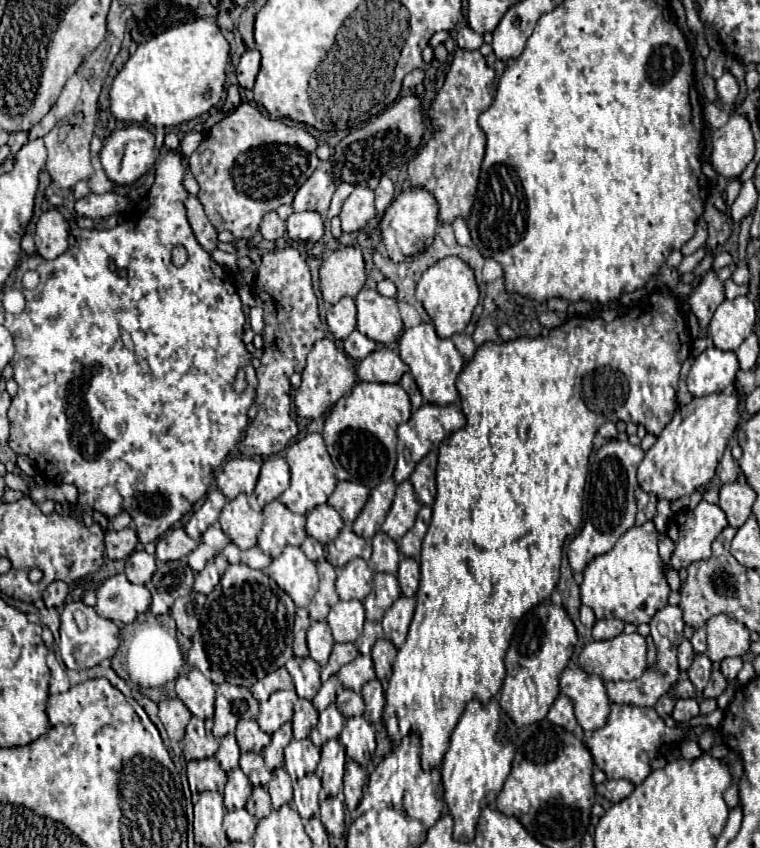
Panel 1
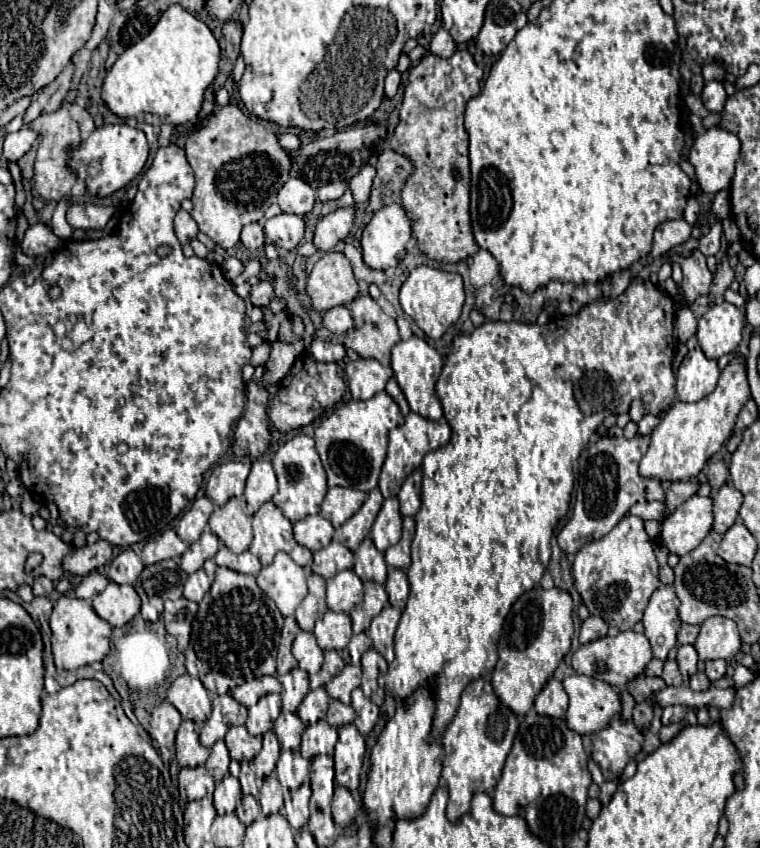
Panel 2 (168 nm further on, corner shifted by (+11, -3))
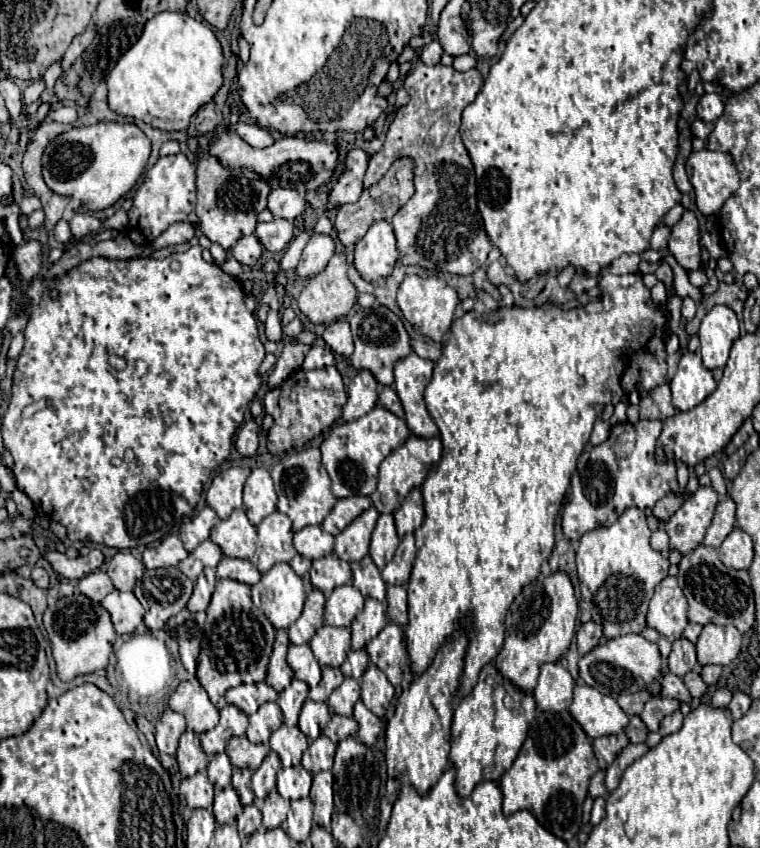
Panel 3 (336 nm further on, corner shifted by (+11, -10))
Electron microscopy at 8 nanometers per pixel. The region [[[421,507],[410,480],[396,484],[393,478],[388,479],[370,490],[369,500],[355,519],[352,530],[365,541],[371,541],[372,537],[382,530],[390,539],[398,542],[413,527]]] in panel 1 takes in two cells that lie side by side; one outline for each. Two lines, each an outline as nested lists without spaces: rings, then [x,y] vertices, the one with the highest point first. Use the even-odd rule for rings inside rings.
[[[392,478],[370,490],[369,500],[352,526],[356,535],[365,541],[371,541],[372,537],[381,530],[381,525],[385,522],[395,498],[396,488],[397,484]]]
[[[410,480],[397,484],[395,498],[385,522],[381,525],[381,530],[393,541],[400,541],[413,527],[421,507]]]

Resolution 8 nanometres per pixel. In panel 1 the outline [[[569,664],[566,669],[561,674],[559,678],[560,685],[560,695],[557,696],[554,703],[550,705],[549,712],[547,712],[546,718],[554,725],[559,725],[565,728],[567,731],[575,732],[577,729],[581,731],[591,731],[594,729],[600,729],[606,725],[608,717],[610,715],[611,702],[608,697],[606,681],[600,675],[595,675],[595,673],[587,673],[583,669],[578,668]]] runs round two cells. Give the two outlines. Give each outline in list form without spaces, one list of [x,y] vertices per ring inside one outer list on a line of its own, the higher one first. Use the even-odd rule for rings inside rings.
[[[569,664],[559,678],[560,694],[573,701],[575,718],[581,731],[600,729],[606,725],[611,702],[606,681],[600,675],[587,673]]]
[[[560,694],[550,705],[546,718],[554,725],[559,725],[567,731],[575,732],[579,729],[578,721],[575,718],[573,701],[567,695]]]

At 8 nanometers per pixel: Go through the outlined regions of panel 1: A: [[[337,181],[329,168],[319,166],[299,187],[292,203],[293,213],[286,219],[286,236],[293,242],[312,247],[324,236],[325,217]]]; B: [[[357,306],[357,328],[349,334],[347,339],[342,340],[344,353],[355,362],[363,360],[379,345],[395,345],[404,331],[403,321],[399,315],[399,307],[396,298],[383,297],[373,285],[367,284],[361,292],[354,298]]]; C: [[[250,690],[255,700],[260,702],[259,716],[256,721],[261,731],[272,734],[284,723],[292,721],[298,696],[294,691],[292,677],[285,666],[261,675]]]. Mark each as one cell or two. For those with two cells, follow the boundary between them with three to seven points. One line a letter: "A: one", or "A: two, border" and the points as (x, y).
A: two, border (294, 212), (314, 210), (323, 217)
B: two, border (356, 330), (368, 336), (379, 344)
C: two, border (293, 689), (275, 690), (265, 700), (260, 702)

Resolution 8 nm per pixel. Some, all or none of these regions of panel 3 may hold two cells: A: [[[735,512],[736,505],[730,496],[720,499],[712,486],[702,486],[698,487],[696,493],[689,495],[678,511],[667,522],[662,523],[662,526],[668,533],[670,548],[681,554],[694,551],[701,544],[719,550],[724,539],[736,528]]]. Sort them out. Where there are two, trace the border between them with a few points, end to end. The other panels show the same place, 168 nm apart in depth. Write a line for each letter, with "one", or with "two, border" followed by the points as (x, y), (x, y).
A: two, border (720, 499), (715, 505), (701, 543)

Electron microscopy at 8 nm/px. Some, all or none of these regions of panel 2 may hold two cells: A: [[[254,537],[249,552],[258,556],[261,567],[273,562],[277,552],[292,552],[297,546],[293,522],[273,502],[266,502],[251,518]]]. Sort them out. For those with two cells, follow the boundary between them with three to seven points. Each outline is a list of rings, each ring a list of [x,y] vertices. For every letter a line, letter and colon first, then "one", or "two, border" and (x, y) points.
A: one

